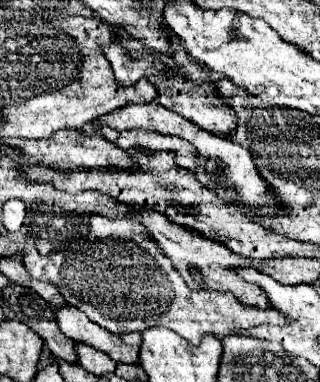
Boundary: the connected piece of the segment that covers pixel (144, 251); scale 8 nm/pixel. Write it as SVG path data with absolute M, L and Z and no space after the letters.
M98 214L89 216L89 222L90 230L80 232L82 240L88 240L88 250L62 250L40 256L34 246L35 237L28 236L24 244L24 264L34 278L58 286L70 306L82 310L92 322L108 332L128 334L164 326L186 338L192 346L200 346L206 334L222 340L262 324L290 324L278 310L242 306L228 292L192 292L172 262L164 258L156 244L144 234L140 223Z

